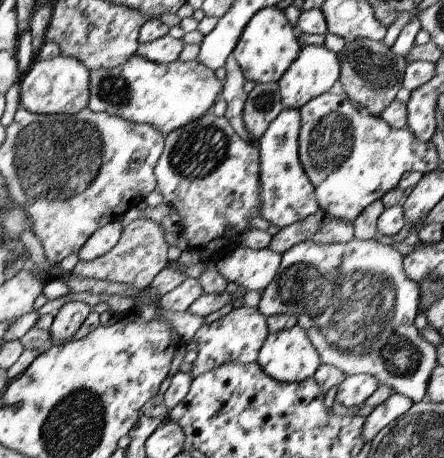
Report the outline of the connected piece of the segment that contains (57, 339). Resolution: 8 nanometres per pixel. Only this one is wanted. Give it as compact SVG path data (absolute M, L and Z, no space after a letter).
M82 301L66 303L54 316L54 322L49 330L54 344L65 343L74 339L82 323L86 321L92 308Z

